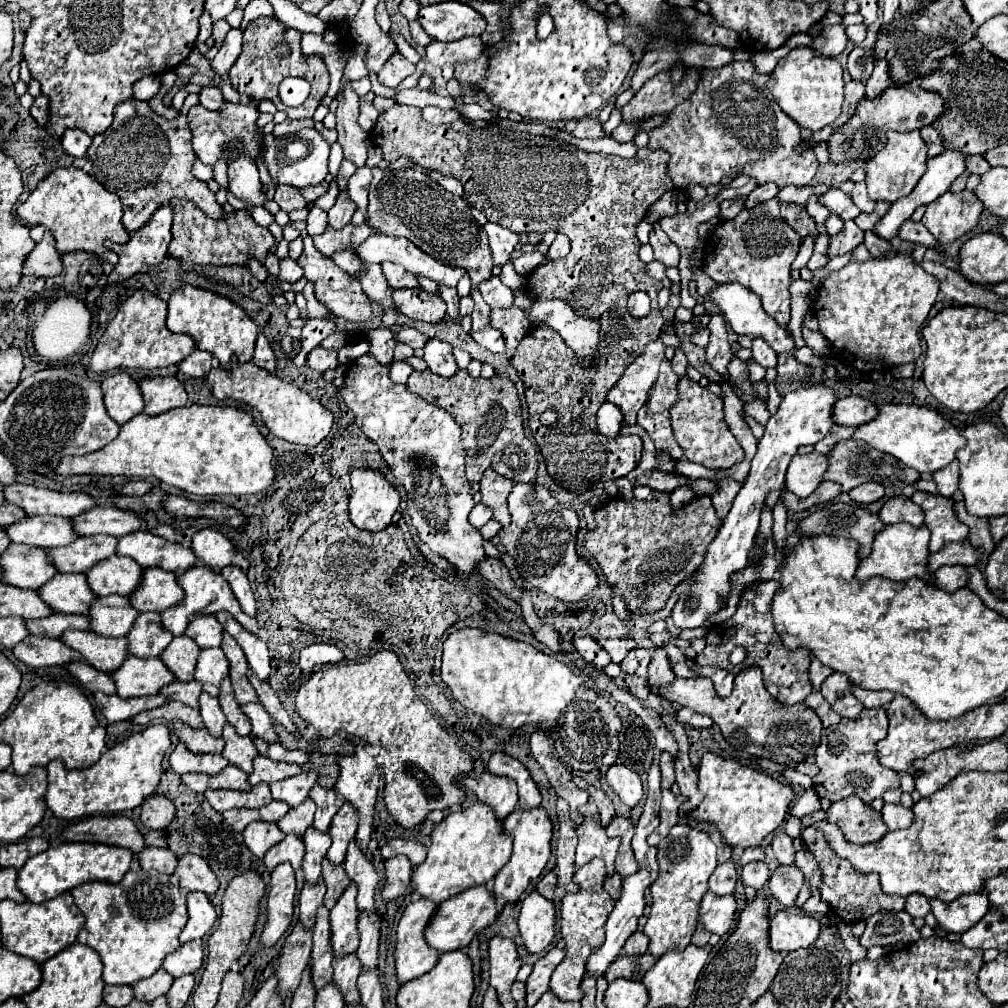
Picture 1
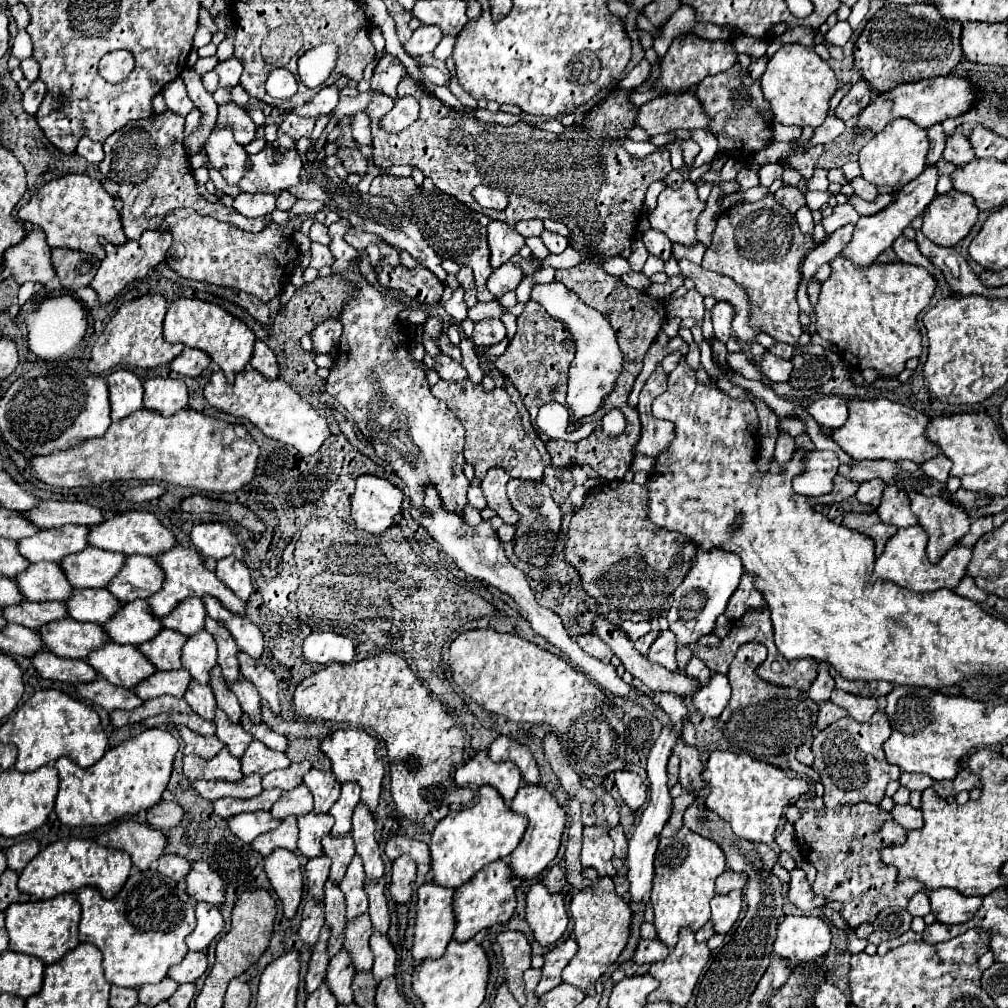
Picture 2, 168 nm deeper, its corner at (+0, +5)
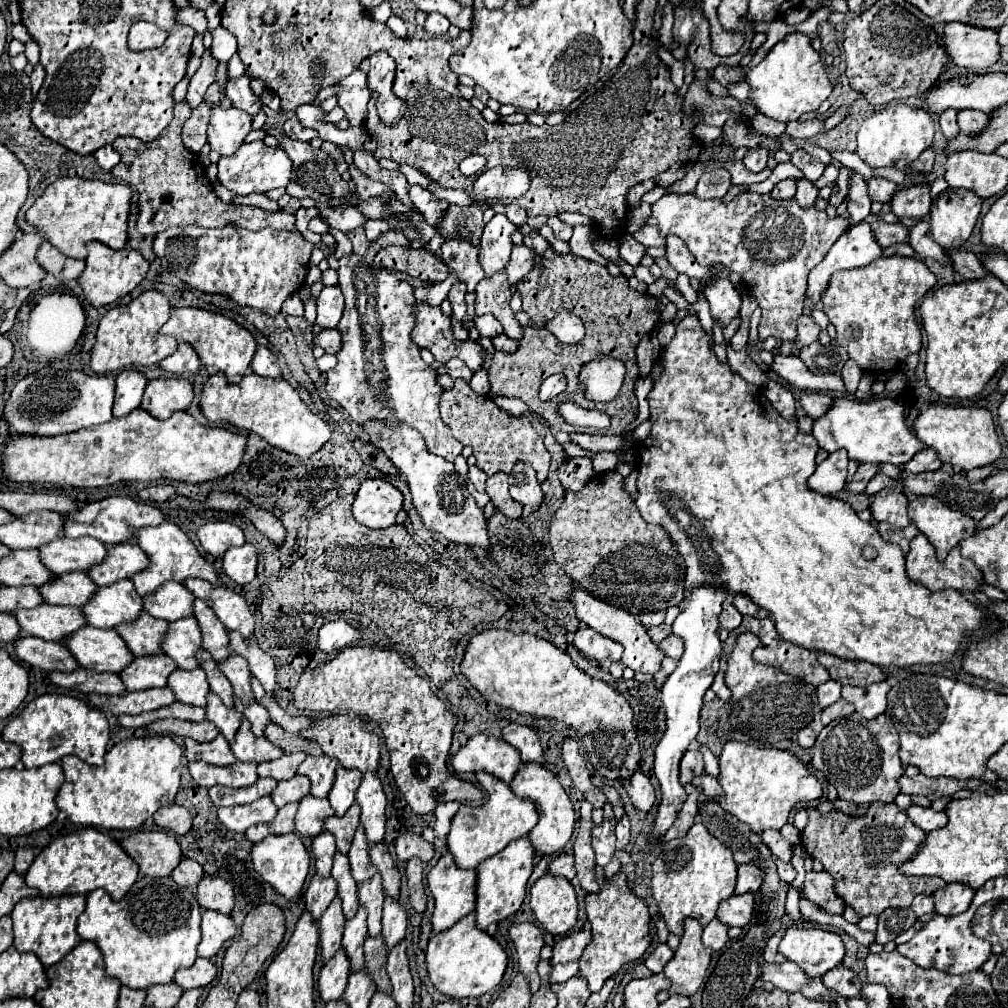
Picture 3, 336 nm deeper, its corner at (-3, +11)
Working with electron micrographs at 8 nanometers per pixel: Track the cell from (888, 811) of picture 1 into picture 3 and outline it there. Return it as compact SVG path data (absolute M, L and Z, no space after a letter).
M910 805L906 809L906 815L914 821L916 827L920 827L922 831L932 831L932 829L940 829L942 825L946 825L946 815L944 811L936 813L930 807L918 807L918 805Z

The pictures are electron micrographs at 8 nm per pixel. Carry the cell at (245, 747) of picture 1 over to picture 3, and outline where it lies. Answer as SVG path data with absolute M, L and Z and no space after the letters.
M210 693L208 697L208 705L206 705L206 717L220 729L220 733L232 743L236 733L238 733L238 727L244 719L242 713L238 713L236 709L228 709L220 697L216 693Z

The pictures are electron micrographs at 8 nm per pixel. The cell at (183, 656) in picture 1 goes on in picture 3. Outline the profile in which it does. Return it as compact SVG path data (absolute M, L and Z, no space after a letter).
M144 613L142 621L138 621L138 625L130 625L130 629L118 629L118 635L132 649L134 657L164 655L162 643L166 639L168 625L170 625L168 621L154 619L148 613Z

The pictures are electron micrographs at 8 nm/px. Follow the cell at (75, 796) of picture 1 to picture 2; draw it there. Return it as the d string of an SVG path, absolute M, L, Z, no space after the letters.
M157 727L109 749L89 769L81 769L67 757L57 759L59 793L55 799L55 813L59 821L69 827L103 827L157 805L169 783L177 751L179 741L169 731Z

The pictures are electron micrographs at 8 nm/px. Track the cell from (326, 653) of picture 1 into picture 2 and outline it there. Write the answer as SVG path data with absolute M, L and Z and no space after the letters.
M333 631L311 633L305 639L303 655L307 661L329 665L329 663L349 663L355 655L355 645L349 637L337 635Z

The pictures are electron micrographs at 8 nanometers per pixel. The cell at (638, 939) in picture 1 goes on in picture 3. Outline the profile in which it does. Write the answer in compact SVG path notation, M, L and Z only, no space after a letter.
M658 943L656 949L650 953L648 959L644 959L644 963L650 967L652 973L660 973L664 969L664 965L672 959L674 951L666 945L666 943Z

